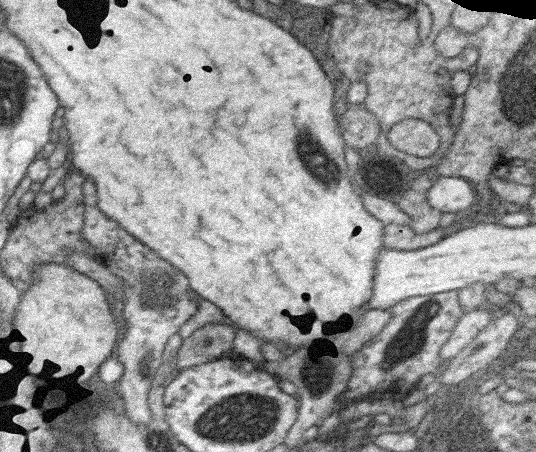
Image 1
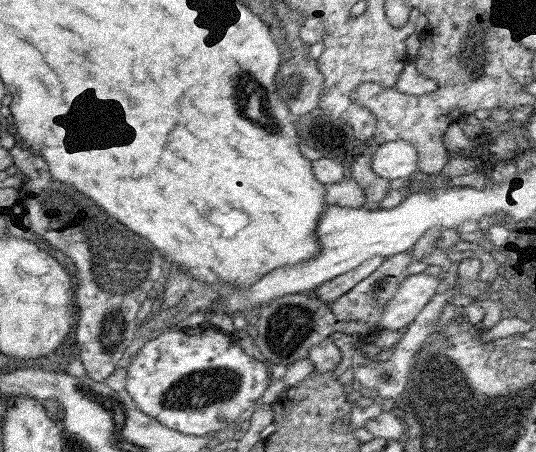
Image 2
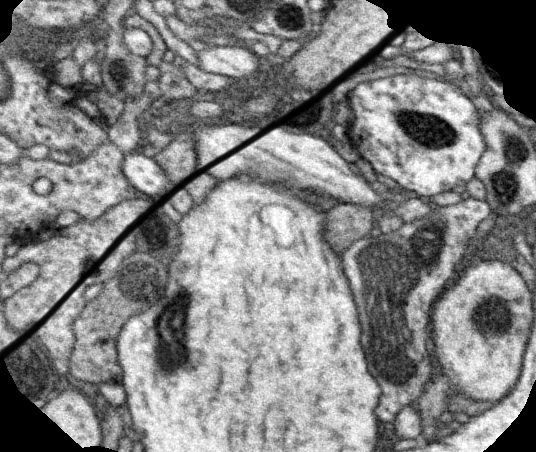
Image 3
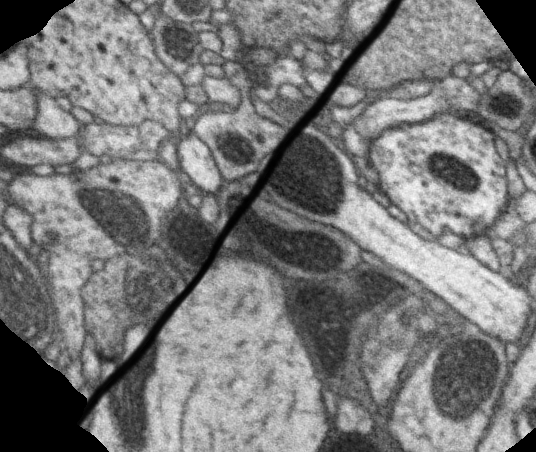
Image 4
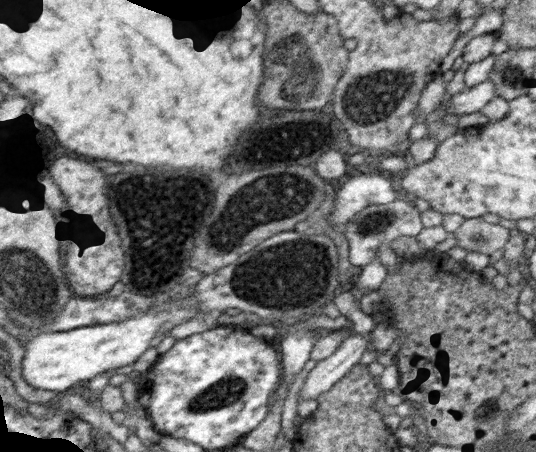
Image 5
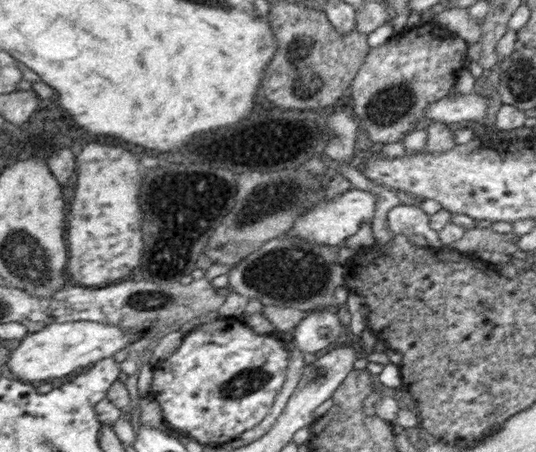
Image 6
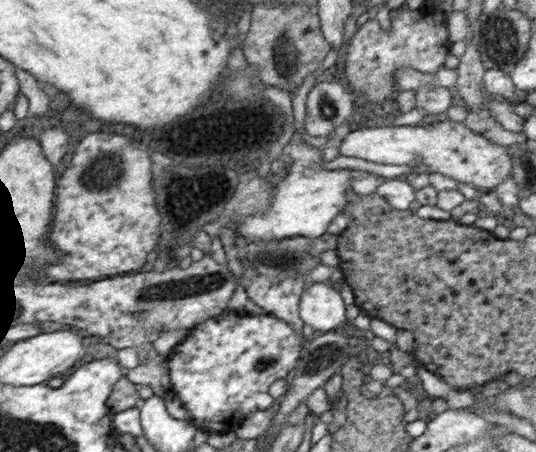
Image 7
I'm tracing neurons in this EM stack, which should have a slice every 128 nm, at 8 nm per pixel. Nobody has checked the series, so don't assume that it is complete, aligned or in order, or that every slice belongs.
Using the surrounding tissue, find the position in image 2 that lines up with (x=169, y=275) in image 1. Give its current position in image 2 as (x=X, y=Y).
(x=130, y=254)

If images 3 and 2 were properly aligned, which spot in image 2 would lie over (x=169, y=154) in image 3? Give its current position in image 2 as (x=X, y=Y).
(x=376, y=196)

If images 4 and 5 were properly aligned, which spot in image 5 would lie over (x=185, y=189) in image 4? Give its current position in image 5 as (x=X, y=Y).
(x=361, y=162)

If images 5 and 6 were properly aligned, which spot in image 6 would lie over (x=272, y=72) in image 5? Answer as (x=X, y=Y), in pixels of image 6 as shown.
(x=289, y=71)

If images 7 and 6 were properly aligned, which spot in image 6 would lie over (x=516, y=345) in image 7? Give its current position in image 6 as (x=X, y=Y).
(x=511, y=376)

